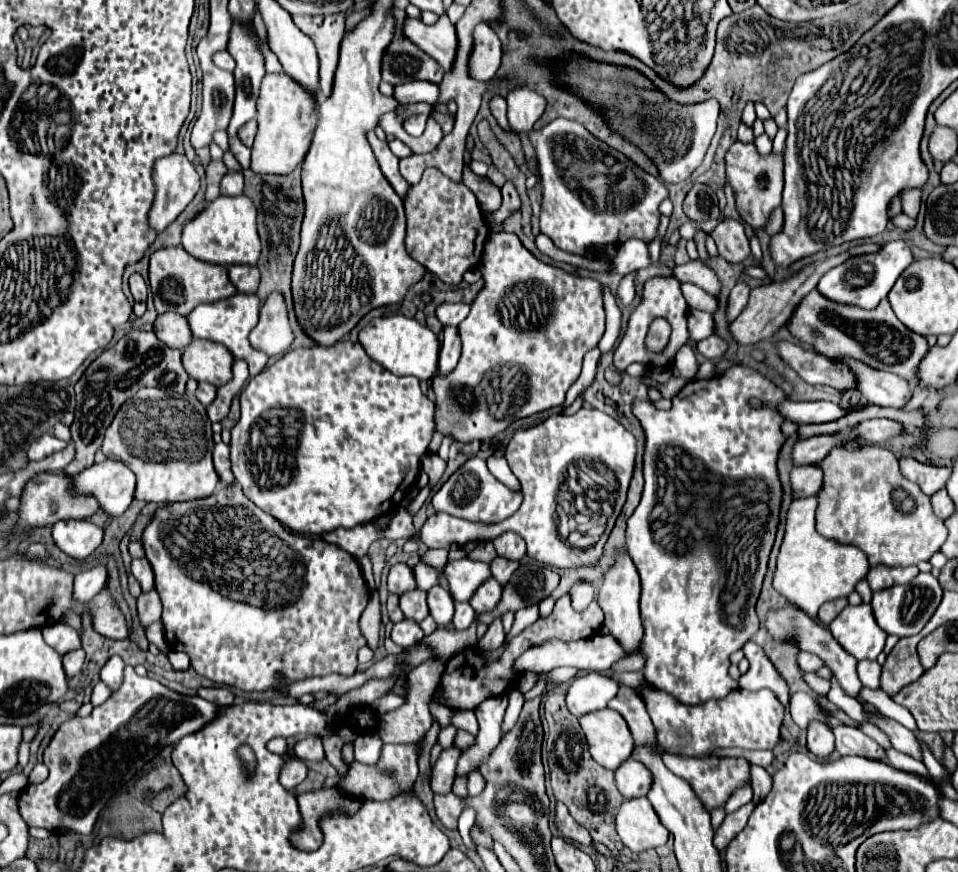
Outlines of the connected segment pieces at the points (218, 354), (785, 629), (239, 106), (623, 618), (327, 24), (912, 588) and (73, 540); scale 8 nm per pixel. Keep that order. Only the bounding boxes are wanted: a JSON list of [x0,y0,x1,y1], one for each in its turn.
[[183,338,233,386],[765,606,863,696],[227,22,267,170],[597,550,643,656],[293,14,345,96],[871,572,941,638],[51,520,103,558]]

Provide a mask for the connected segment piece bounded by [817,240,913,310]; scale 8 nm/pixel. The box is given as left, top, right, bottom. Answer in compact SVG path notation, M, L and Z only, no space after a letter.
M903 240L887 242L887 244L883 244L879 254L863 254L863 256L857 256L857 258L849 258L847 262L831 268L819 280L817 290L819 290L819 294L829 298L831 302L853 304L853 306L859 306L859 308L865 308L865 310L873 310L873 308L877 308L877 304L883 298L887 298L895 280L901 276L901 272L911 262L913 262L911 250L907 248L907 244Z

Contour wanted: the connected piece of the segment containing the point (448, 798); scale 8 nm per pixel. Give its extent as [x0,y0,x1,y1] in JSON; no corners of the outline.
[433,793,465,830]

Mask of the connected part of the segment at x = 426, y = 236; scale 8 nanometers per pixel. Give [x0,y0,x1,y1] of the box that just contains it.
[403,168,489,284]

